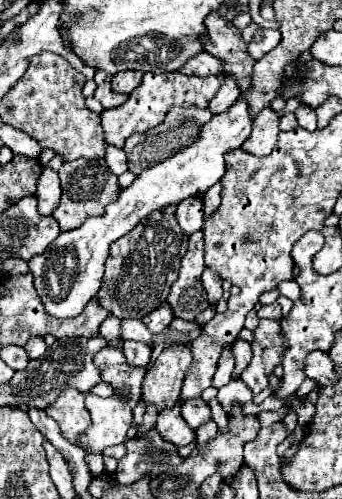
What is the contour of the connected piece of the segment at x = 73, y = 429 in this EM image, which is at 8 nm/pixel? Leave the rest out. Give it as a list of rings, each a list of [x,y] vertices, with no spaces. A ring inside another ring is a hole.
[[[65,389],[65,393],[59,393],[57,401],[45,409],[45,413],[57,421],[61,435],[73,443],[77,443],[81,433],[91,425],[91,417],[83,401],[83,393],[77,393],[77,389]]]

